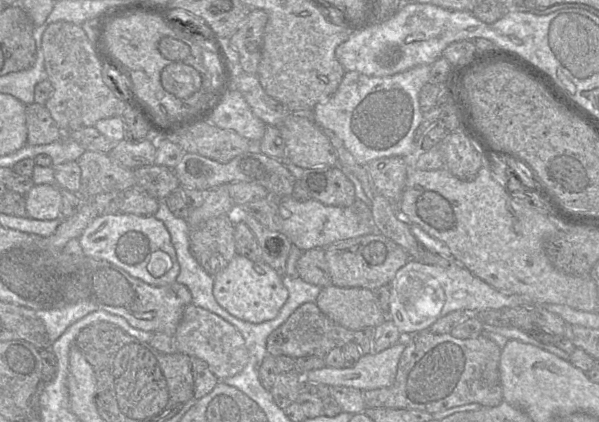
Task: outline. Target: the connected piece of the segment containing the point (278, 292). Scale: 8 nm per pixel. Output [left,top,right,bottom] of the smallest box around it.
[213,254,289,324]

